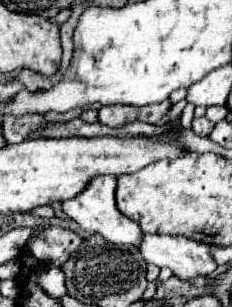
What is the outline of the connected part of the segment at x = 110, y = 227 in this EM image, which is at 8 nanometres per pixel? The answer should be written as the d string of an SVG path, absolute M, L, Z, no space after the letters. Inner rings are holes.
M98 176L96 180L92 180L88 184L88 188L78 194L74 200L66 200L64 206L64 214L70 216L74 222L78 222L78 226L90 234L100 234L104 236L104 240L108 240L110 244L130 244L138 248L138 242L144 238L144 232L140 230L140 226L126 218L118 208L116 208L116 198L114 198L114 190L116 190L116 178L114 176Z

